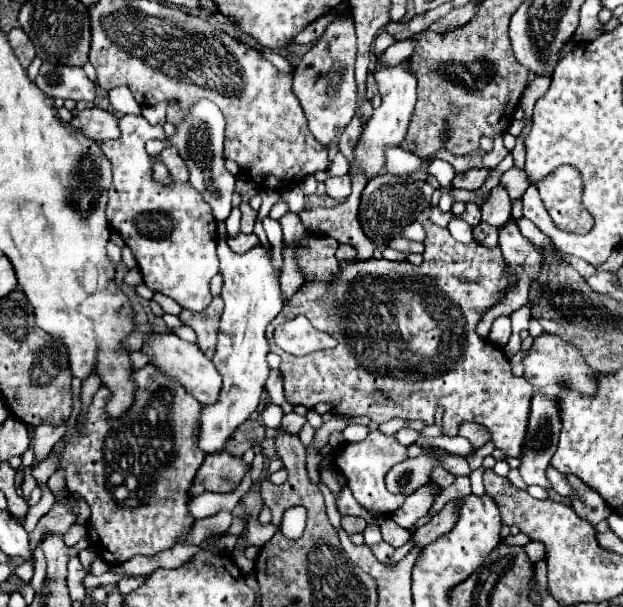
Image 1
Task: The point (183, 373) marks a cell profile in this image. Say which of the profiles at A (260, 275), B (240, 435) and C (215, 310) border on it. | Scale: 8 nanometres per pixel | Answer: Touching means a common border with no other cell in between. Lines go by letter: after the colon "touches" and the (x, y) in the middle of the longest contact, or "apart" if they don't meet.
A: touches (221, 383)
B: apart
C: touches (203, 352)

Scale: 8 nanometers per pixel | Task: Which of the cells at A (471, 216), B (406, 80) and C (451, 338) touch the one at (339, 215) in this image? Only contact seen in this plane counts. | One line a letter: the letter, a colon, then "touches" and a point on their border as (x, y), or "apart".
A: apart
B: touches (363, 174)
C: touches (363, 259)

